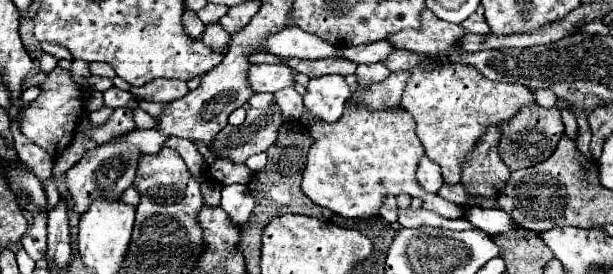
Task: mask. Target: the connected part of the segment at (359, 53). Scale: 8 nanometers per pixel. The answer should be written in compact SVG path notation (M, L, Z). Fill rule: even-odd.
M381 40L381 42L373 42L365 46L349 46L341 50L341 56L357 64L373 64L373 62L383 62L393 50L395 46L389 40Z

